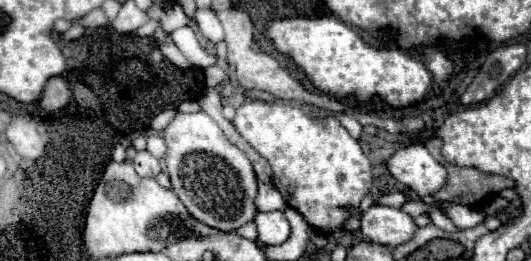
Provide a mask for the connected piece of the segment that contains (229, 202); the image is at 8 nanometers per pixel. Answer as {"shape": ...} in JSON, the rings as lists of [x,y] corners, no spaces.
{"shape":[[[180,112],[166,126],[162,138],[168,144],[164,162],[172,180],[172,190],[198,222],[222,232],[234,232],[256,218],[258,210],[254,198],[258,194],[258,184],[252,162],[242,150],[230,144],[218,124],[206,112]]]}

